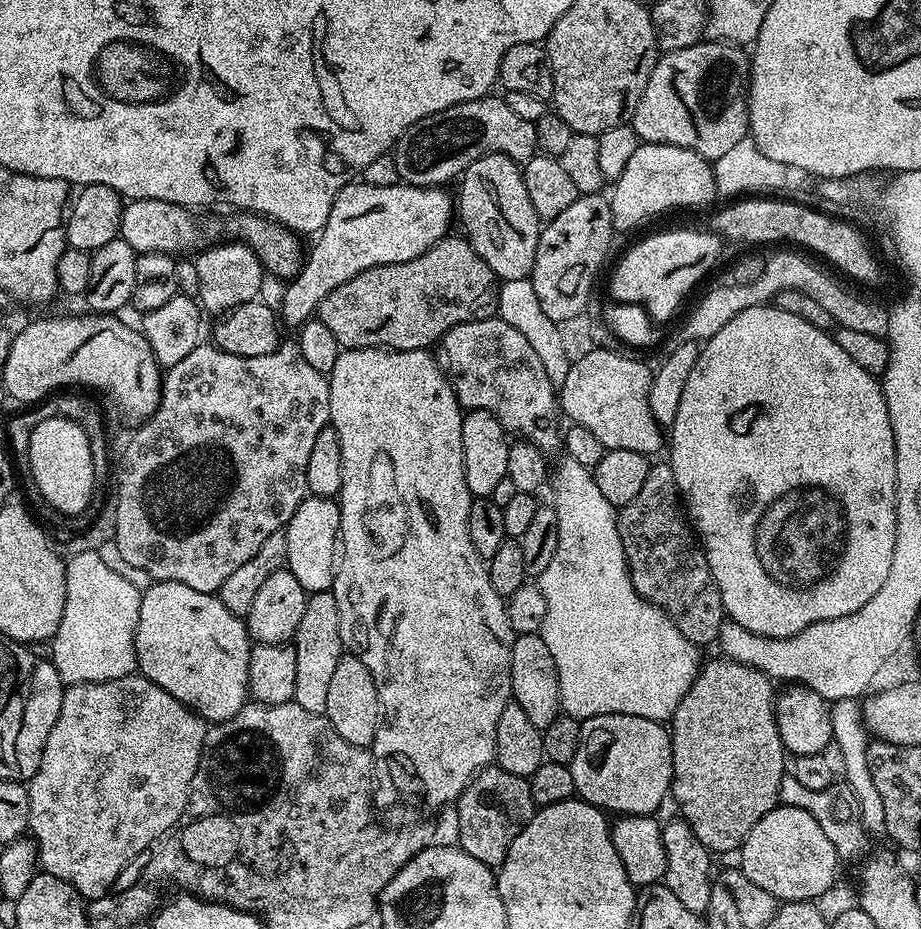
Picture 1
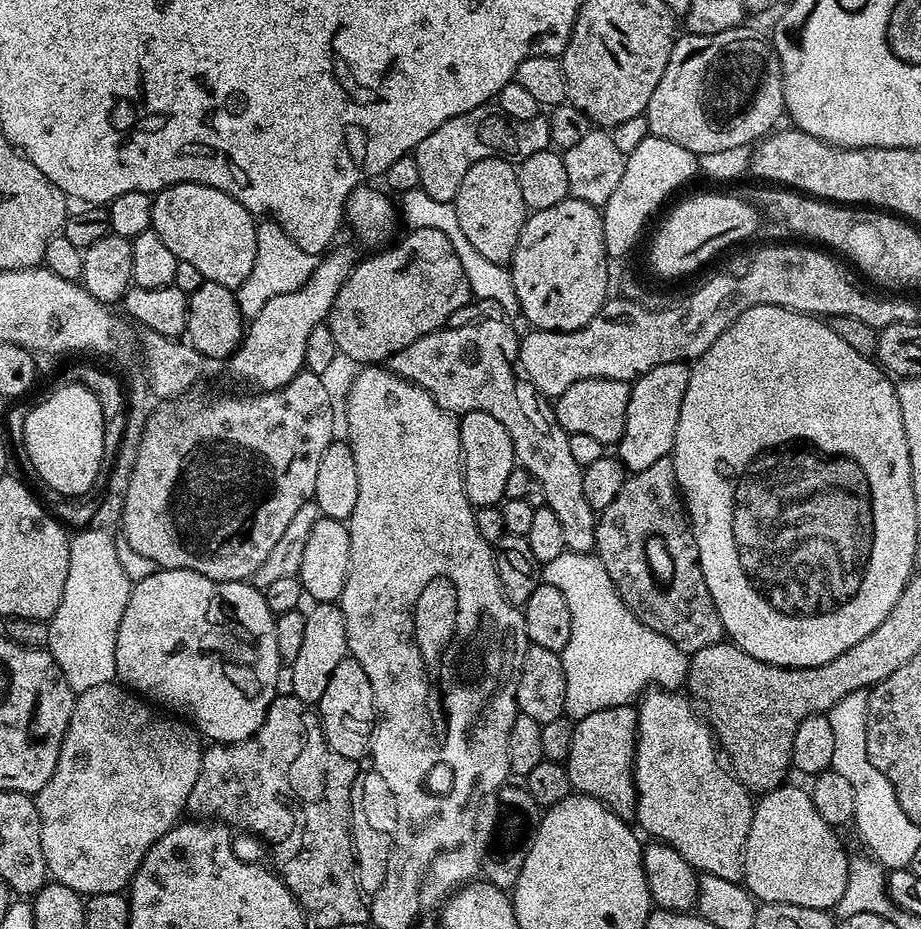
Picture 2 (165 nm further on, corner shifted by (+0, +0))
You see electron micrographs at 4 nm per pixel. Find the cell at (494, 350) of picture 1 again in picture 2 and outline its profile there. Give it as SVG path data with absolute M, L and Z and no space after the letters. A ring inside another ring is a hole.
M480 320L477 324L460 324L457 328L445 326L437 332L418 338L418 342L410 342L402 350L398 350L386 362L387 367L403 380L424 388L434 398L434 402L442 410L453 414L466 412L485 412L498 418L502 426L506 426L506 434L510 434L510 442L514 442L516 462L531 474L533 481L541 484L546 494L546 506L554 510L558 522L562 522L562 534L566 538L566 549L570 552L591 553L596 546L597 513L593 512L590 502L586 502L586 494L582 494L582 474L584 469L574 462L570 454L569 433L556 420L555 407L547 399L532 394L524 401L524 392L516 381L518 368L514 361L520 350L521 337L511 328L509 321Z

